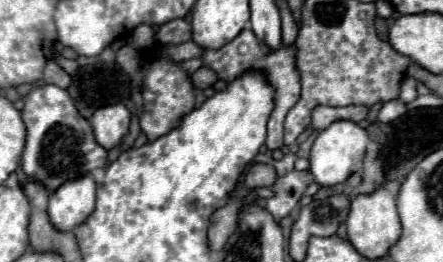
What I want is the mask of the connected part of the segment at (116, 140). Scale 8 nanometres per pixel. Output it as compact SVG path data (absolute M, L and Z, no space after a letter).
M117 103L113 107L97 109L89 121L93 125L97 143L101 143L101 147L105 147L109 151L109 149L117 147L121 143L121 139L127 135L131 113L127 119L127 107Z

